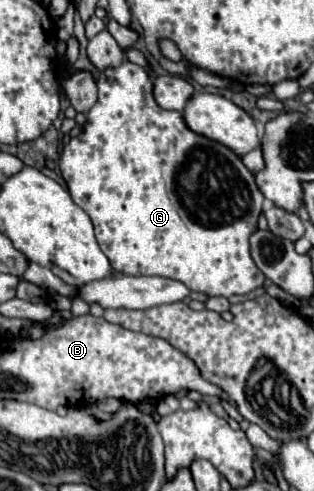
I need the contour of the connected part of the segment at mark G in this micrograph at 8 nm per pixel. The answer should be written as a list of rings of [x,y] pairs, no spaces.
[[[123,61],[117,69],[105,69],[103,73],[99,73],[97,85],[99,85],[99,101],[87,113],[87,123],[83,127],[83,133],[79,137],[73,137],[63,147],[59,167],[61,167],[61,175],[67,183],[71,199],[91,217],[95,233],[97,233],[97,243],[99,243],[101,251],[105,253],[105,257],[109,259],[113,271],[125,273],[125,275],[159,275],[159,277],[175,279],[175,281],[181,281],[183,285],[187,285],[191,291],[201,291],[201,293],[207,293],[209,297],[211,295],[221,295],[221,297],[245,295],[245,293],[261,287],[265,281],[265,275],[257,269],[257,265],[253,263],[253,259],[249,255],[249,235],[257,229],[257,217],[261,213],[261,205],[263,205],[265,197],[257,189],[253,173],[247,171],[245,165],[241,163],[241,157],[235,155],[225,145],[193,133],[185,125],[179,111],[161,109],[153,99],[153,93],[151,93],[153,83],[143,67]]]

